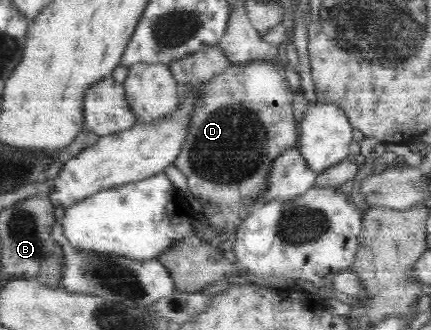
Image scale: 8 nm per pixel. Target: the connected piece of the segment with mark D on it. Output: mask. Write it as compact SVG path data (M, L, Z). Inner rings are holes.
M274 58L245 65L231 63L220 75L203 83L202 88L203 95L195 104L194 114L191 114L187 138L173 165L187 177L187 190L205 205L203 215L209 224L226 234L235 232L243 217L260 204L273 159L298 146L299 124L293 117L294 94L286 81L285 69Z

